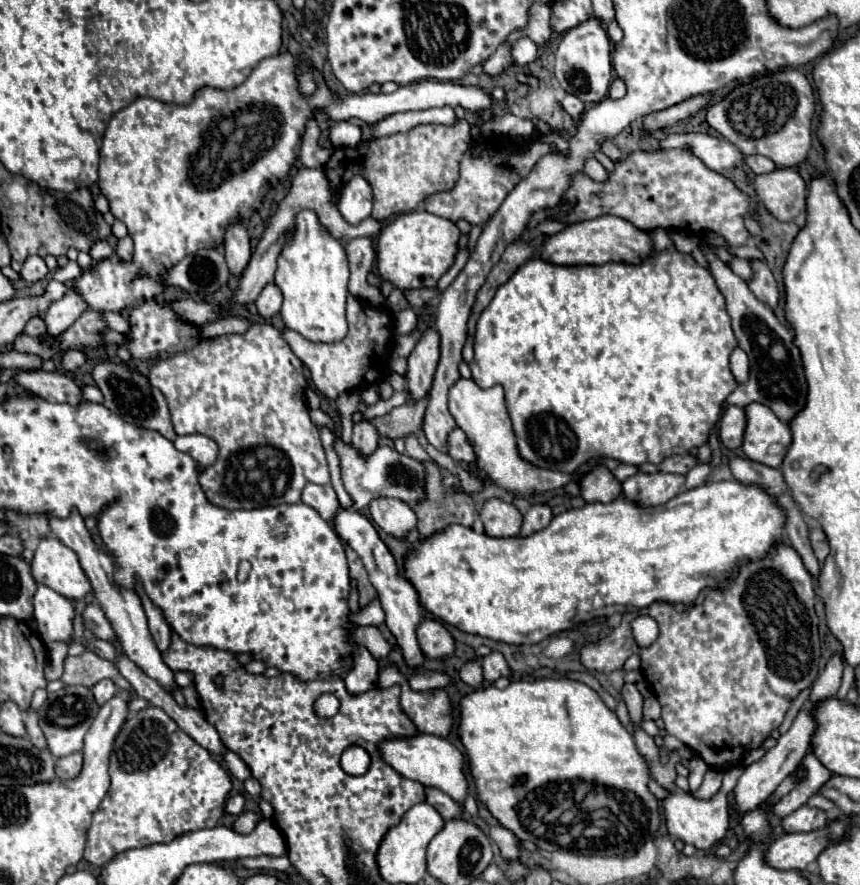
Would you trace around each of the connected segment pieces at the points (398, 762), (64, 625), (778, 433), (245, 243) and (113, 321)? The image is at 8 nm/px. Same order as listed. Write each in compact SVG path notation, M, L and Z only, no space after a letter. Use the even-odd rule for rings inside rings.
M419 733L409 739L389 739L389 741L381 743L381 753L383 753L385 761L403 777L419 781L425 787L435 787L435 789L447 793L457 803L465 801L467 791L469 791L469 781L463 773L465 757L447 739L437 737L437 735L425 735L425 733Z
M37 585L37 591L33 595L35 605L35 621L37 621L37 633L41 641L53 643L53 641L65 641L71 643L73 635L73 605L67 597L53 591L47 585Z
M761 403L745 407L747 411L747 429L743 439L743 451L749 459L763 463L767 467L779 469L785 457L785 451L791 445L791 429L787 423L779 421L771 409L765 409ZM775 445L775 453L769 447Z
M241 223L231 225L225 235L225 259L229 265L229 271L233 277L241 277L249 259L251 259L251 249L249 249L249 237L247 231Z
M105 313L105 321L109 323L109 327L113 329L113 331L117 331L117 333L125 333L125 331L129 331L129 319L127 317L123 317L121 313Z

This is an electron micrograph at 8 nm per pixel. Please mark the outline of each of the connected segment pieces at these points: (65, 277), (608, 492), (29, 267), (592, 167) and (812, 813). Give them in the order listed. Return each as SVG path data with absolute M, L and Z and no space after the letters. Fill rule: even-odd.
M69 261L65 267L59 267L57 271L55 271L55 279L57 281L61 281L61 283L67 283L67 281L73 281L73 279L77 279L81 275L81 269L79 269L79 265L75 263L75 261Z
M595 467L581 479L581 497L587 503L609 503L619 497L619 481L605 467Z
M31 255L25 259L23 263L23 269L21 269L21 277L27 281L27 283L37 283L41 279L45 279L45 275L49 273L45 261L39 257L39 255Z
M589 157L589 159L585 161L585 173L587 173L591 179L595 179L595 181L605 181L605 177L607 177L607 171L603 169L603 165L601 165L597 159L593 159L593 157Z
M801 805L783 819L783 827L789 833L807 833L813 829L821 829L821 825L825 823L827 823L827 813L809 805Z

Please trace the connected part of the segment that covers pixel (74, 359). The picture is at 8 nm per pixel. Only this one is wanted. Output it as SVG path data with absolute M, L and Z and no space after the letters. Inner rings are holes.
M69 349L61 357L61 367L63 367L63 371L69 371L69 373L73 373L83 363L85 363L85 353L77 351L77 349Z

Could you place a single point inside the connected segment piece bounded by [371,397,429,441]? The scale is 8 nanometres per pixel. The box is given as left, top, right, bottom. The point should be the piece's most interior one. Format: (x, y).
(402, 421)

